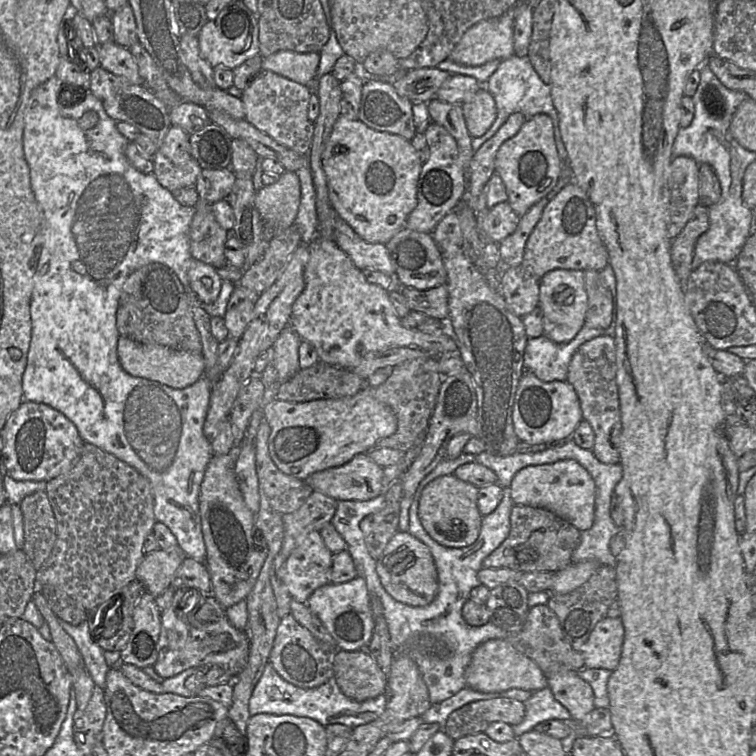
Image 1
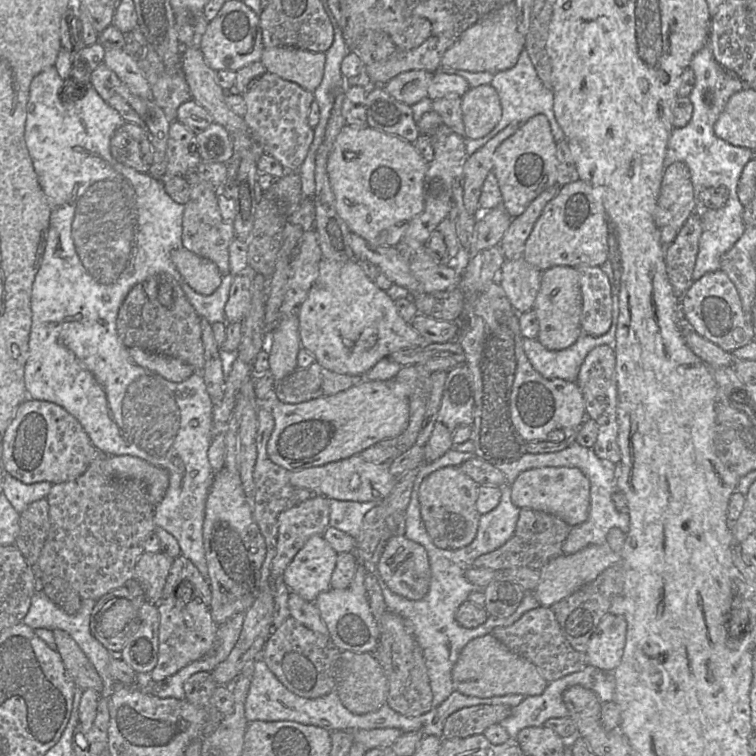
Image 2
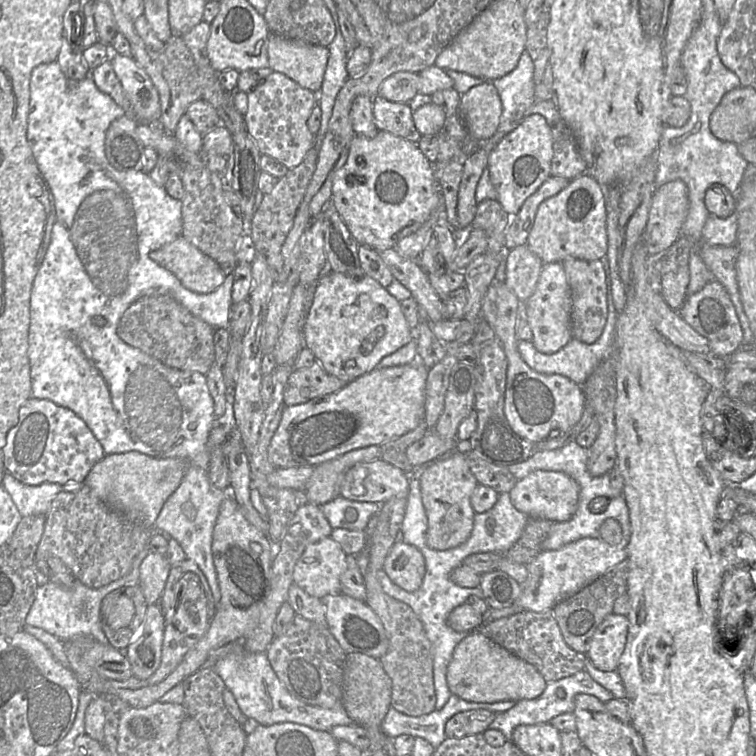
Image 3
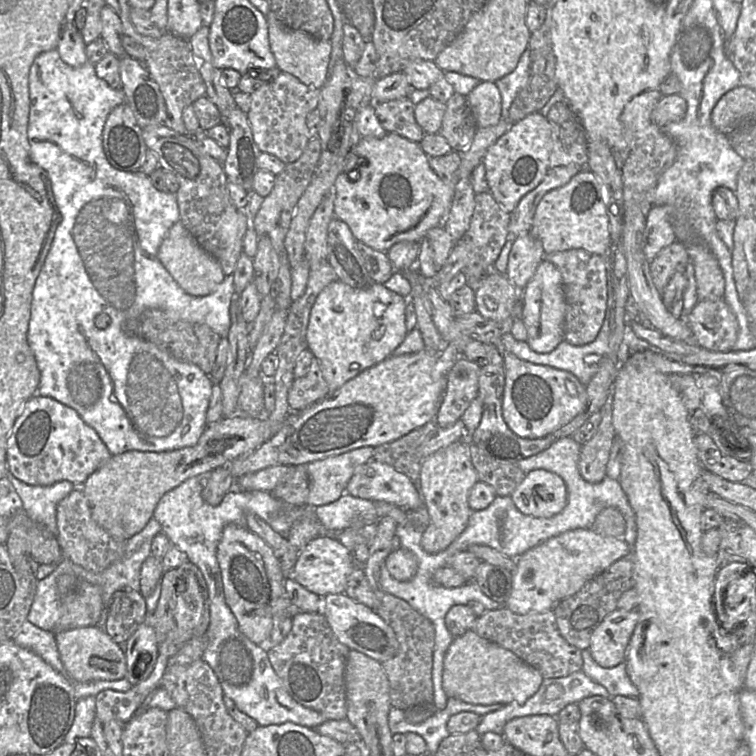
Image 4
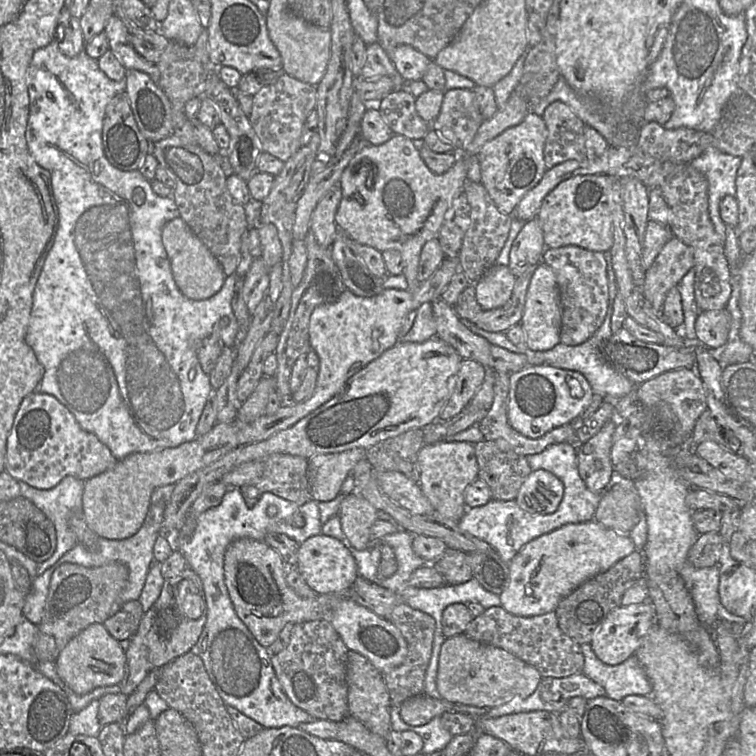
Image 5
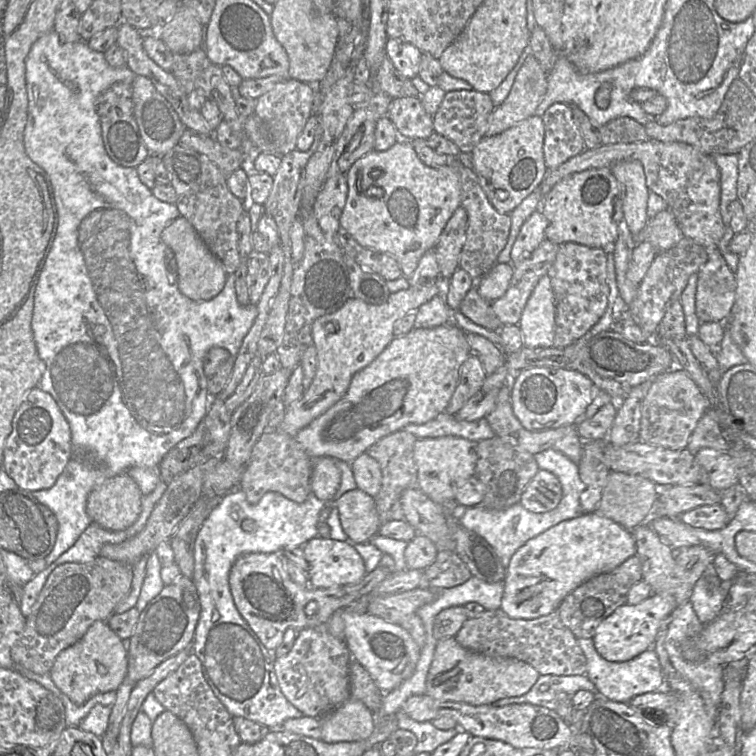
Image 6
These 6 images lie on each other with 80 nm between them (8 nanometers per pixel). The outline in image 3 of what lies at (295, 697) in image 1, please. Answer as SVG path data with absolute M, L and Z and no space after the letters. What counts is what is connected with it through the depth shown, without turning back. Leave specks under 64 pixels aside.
M241 642L233 652L219 659L213 666L223 680L225 687L233 694L240 710L250 724L269 726L277 723L292 722L319 731L328 731L338 725L354 725L343 705L339 709L326 709L306 704L295 698L279 680L266 656L266 653L249 653Z

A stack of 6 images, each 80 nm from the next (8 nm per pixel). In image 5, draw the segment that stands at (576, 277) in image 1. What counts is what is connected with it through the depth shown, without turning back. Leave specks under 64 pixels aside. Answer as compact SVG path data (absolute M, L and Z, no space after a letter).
M543 261L537 265L531 277L520 325L525 332L526 346L533 351L547 351L560 343L561 303L559 288L553 270Z

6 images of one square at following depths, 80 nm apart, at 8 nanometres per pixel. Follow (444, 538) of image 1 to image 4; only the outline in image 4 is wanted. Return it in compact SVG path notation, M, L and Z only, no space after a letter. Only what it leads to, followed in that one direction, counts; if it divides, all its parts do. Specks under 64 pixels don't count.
M464 441L452 443L422 459L418 487L429 515L429 523L424 527L421 546L427 553L447 549L465 530L472 512L468 504L469 492L478 480L469 446Z

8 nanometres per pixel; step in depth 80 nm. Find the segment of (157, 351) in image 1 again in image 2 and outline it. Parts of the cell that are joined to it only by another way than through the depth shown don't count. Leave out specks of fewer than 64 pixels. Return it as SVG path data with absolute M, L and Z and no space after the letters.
M137 347L128 348L128 352L137 365L170 382L183 382L195 373L192 366L176 358L152 353Z

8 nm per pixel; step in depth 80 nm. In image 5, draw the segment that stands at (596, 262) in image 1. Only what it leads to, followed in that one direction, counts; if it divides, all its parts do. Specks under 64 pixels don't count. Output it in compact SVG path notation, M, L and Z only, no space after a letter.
M605 174L577 175L560 182L542 201L537 213L546 248L575 245L595 252L609 251L613 245L613 222L609 206L610 178Z

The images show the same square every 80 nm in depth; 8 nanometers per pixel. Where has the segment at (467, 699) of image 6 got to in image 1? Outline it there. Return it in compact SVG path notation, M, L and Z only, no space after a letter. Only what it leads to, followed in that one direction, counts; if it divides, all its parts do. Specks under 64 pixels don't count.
M502 639L488 640L474 650L465 670L465 679L467 687L483 693L502 692L513 688L535 692L547 686L547 677L538 665Z

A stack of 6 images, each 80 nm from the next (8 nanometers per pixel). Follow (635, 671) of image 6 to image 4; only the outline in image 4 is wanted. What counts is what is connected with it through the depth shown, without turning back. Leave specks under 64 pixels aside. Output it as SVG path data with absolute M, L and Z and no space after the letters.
M589 649L581 650L582 671L593 681L606 688L611 697L625 696L638 698L639 691L630 680L625 661L612 668L599 666L592 658Z

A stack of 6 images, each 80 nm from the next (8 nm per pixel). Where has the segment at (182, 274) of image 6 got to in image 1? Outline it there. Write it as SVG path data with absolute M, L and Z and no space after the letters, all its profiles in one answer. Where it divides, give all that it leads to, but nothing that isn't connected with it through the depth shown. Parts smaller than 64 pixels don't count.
M191 258L187 276L191 290L202 303L210 304L217 299L222 279L215 267Z

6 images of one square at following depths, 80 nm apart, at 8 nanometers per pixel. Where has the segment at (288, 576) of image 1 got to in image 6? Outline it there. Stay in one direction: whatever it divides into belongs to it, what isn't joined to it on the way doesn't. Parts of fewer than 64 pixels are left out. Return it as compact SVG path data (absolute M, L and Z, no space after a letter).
M314 537L303 546L308 562L310 586L318 589L335 588L359 582L367 573L363 558L353 545L331 538Z

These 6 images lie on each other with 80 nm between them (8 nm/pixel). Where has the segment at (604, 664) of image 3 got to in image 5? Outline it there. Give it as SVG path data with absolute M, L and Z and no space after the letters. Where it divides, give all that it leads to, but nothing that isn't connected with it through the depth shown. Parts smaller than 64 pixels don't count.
M650 601L612 610L596 630L590 645L599 660L608 665L618 665L634 655L642 638L651 625L656 622L656 612Z

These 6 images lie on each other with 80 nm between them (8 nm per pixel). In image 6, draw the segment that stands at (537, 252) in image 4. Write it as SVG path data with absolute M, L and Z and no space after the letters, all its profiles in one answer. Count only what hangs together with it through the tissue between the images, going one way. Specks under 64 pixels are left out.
M534 211L523 223L512 246L511 264L519 263L528 258L545 239L547 220L540 211Z

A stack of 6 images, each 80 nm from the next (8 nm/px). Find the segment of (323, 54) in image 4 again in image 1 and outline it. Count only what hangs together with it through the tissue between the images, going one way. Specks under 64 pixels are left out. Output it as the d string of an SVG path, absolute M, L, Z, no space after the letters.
M281 50L263 57L261 66L264 70L275 72L306 86L317 75L319 61L318 52Z

